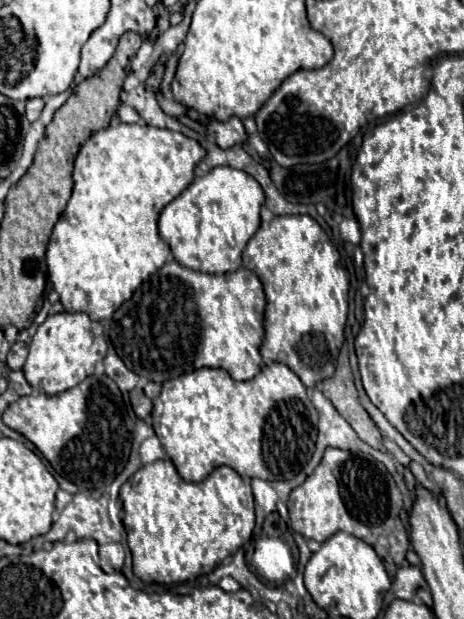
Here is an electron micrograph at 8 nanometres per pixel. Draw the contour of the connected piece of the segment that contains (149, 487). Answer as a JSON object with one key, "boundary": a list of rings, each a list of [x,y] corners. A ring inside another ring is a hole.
{"boundary":[[[169,458],[141,466],[119,490],[123,502],[123,524],[129,534],[133,554],[133,572],[143,582],[175,584],[187,582],[201,574],[209,574],[223,558],[235,554],[239,546],[249,542],[255,527],[255,508],[250,481],[241,478],[229,466],[215,468],[203,482],[185,482]]]}

